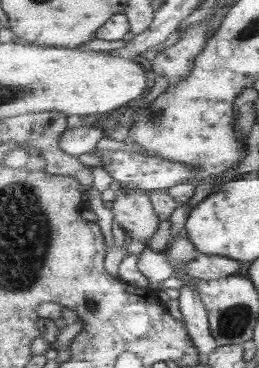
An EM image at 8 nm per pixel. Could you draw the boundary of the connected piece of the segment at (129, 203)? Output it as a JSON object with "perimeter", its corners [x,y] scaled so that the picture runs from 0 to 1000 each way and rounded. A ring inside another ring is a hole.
{"perimeter":[[[541,514],[502,516],[494,524],[463,516],[436,549],[440,595],[479,620],[486,636],[506,636],[575,666],[618,628],[629,603],[583,530]]]}

